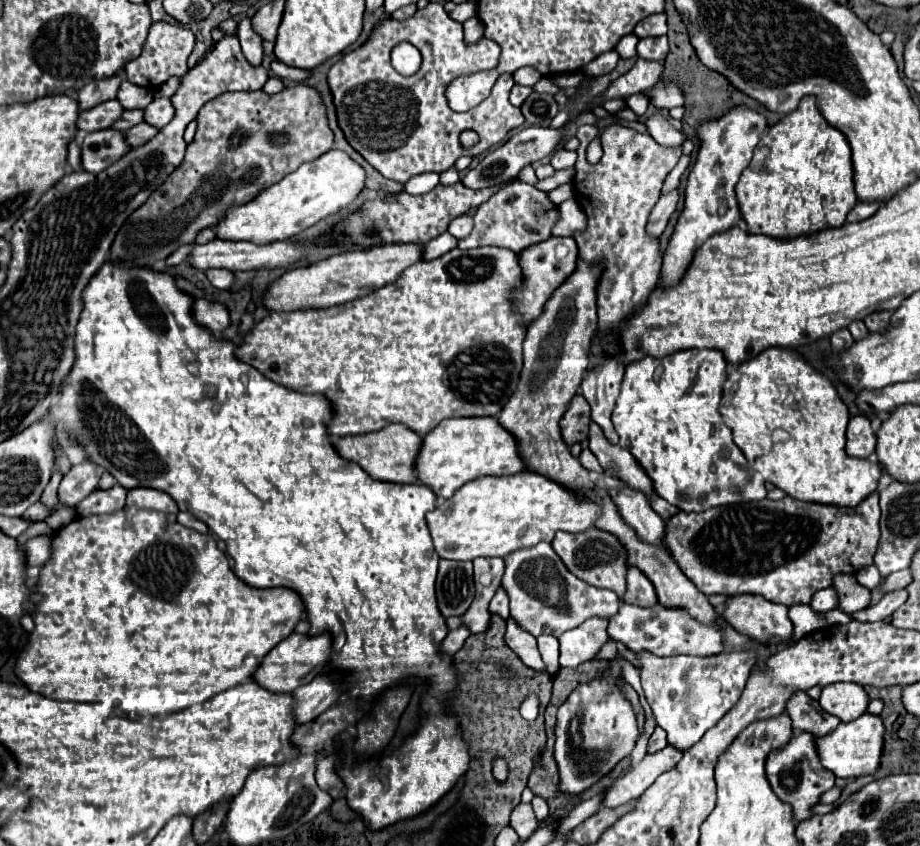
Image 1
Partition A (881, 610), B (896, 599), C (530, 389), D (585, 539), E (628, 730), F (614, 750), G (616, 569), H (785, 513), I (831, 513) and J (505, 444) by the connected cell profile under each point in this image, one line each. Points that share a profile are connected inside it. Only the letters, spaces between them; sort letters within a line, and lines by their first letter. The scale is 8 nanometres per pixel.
A B
C
D G
E F
H I
J

